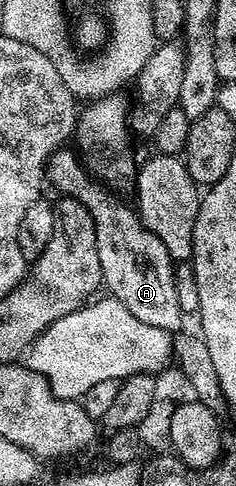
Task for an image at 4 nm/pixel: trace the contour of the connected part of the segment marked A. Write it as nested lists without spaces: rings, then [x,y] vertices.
[[[95,180],[88,197],[74,198],[94,219],[103,284],[107,292],[142,323],[177,332],[181,330],[178,328],[182,325],[182,307],[174,277],[174,260],[164,242],[146,228],[137,212],[114,196],[106,185]]]

